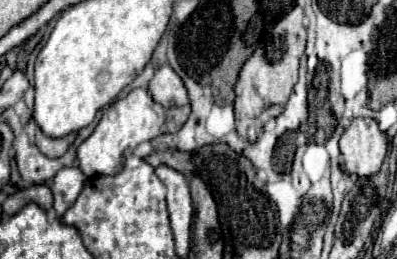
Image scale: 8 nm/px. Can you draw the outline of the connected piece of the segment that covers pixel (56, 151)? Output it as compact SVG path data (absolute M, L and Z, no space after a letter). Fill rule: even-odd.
M37 127L37 131L35 131L35 145L37 145L37 147L41 149L41 153L47 155L47 157L61 157L61 155L67 151L69 141L67 141L65 137L59 137L59 139L47 137L47 135Z

